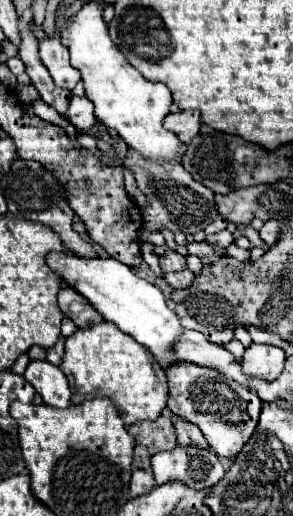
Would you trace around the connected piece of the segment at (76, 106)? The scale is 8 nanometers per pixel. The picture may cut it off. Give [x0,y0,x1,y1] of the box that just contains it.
[67,97,95,131]

